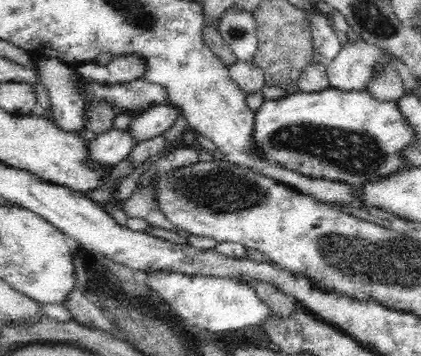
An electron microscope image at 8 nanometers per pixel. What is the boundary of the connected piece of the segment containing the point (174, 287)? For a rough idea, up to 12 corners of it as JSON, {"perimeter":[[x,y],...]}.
{"perimeter":[[145,272],[186,326],[256,326],[271,308],[235,279]]}

